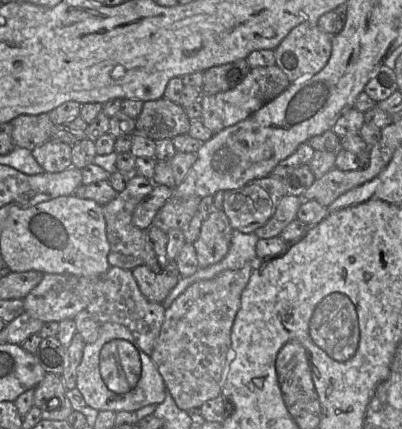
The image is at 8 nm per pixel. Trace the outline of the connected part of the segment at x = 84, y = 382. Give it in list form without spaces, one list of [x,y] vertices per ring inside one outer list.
[[[114,322],[104,323],[98,339],[84,345],[82,359],[77,367],[76,388],[85,402],[98,411],[137,411],[146,405],[159,405],[166,396],[165,383],[150,356],[143,352],[125,326]]]

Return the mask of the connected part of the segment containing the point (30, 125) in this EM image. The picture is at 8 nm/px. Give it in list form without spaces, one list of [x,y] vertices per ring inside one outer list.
[[[48,113],[23,114],[14,118],[12,137],[15,147],[32,151],[51,138],[52,123]]]

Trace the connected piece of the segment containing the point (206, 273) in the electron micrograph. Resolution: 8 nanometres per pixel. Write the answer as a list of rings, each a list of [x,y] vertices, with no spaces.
[[[233,230],[231,246],[227,255],[218,263],[209,267],[198,269],[193,275],[180,277],[177,285],[161,303],[166,310],[172,302],[182,294],[191,284],[216,277],[225,270],[236,270],[245,266],[246,263],[255,263],[257,260],[256,244],[259,237],[255,233],[242,233]]]

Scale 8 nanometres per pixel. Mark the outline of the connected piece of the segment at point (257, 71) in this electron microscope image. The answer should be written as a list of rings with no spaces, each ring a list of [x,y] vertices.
[[[276,64],[252,68],[245,79],[235,88],[214,95],[202,95],[200,120],[213,134],[218,134],[223,129],[248,118],[279,96],[290,84],[288,76]]]

